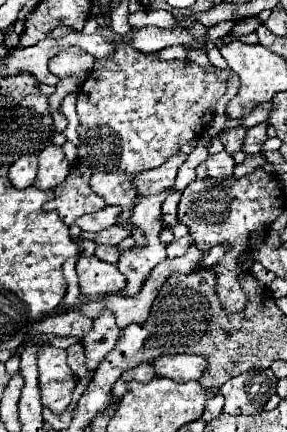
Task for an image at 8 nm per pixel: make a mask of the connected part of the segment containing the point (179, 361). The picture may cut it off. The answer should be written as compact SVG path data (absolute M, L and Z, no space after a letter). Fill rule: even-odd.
M162 355L152 361L152 369L160 377L170 377L174 381L200 379L206 369L206 359L198 355Z

